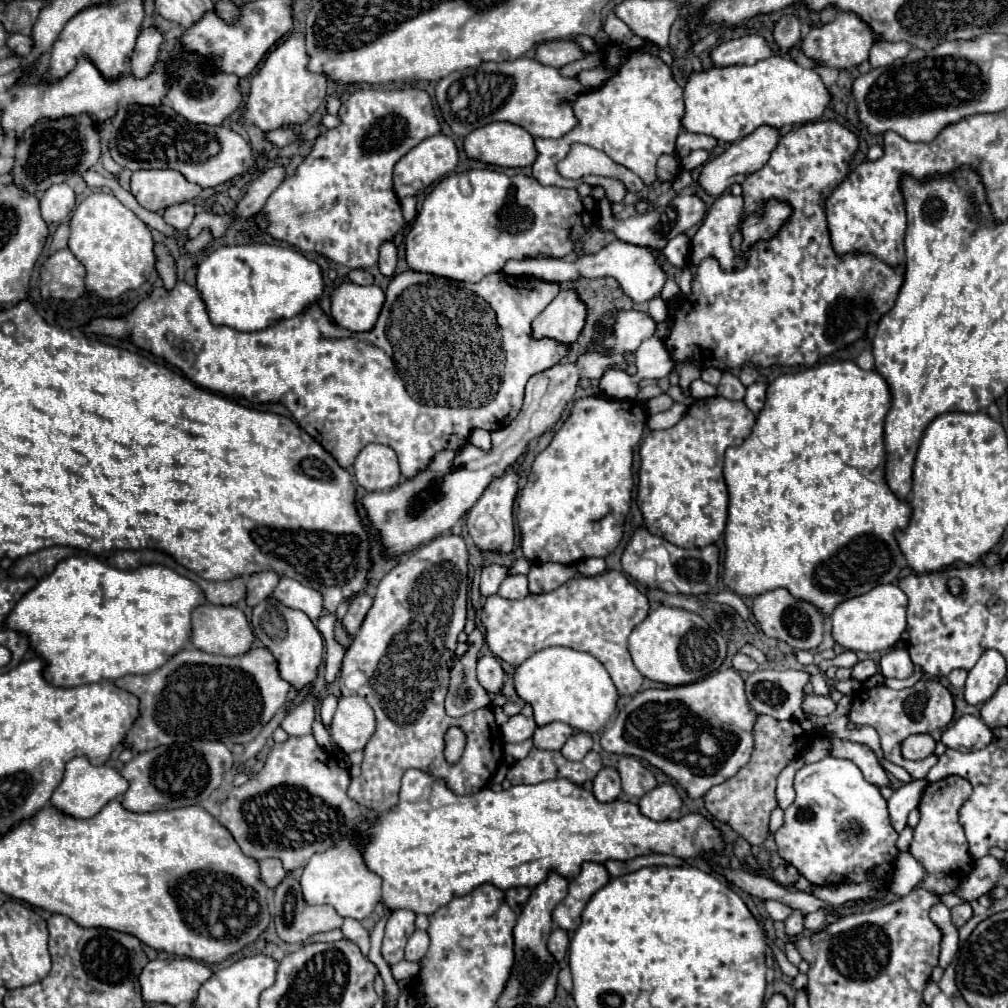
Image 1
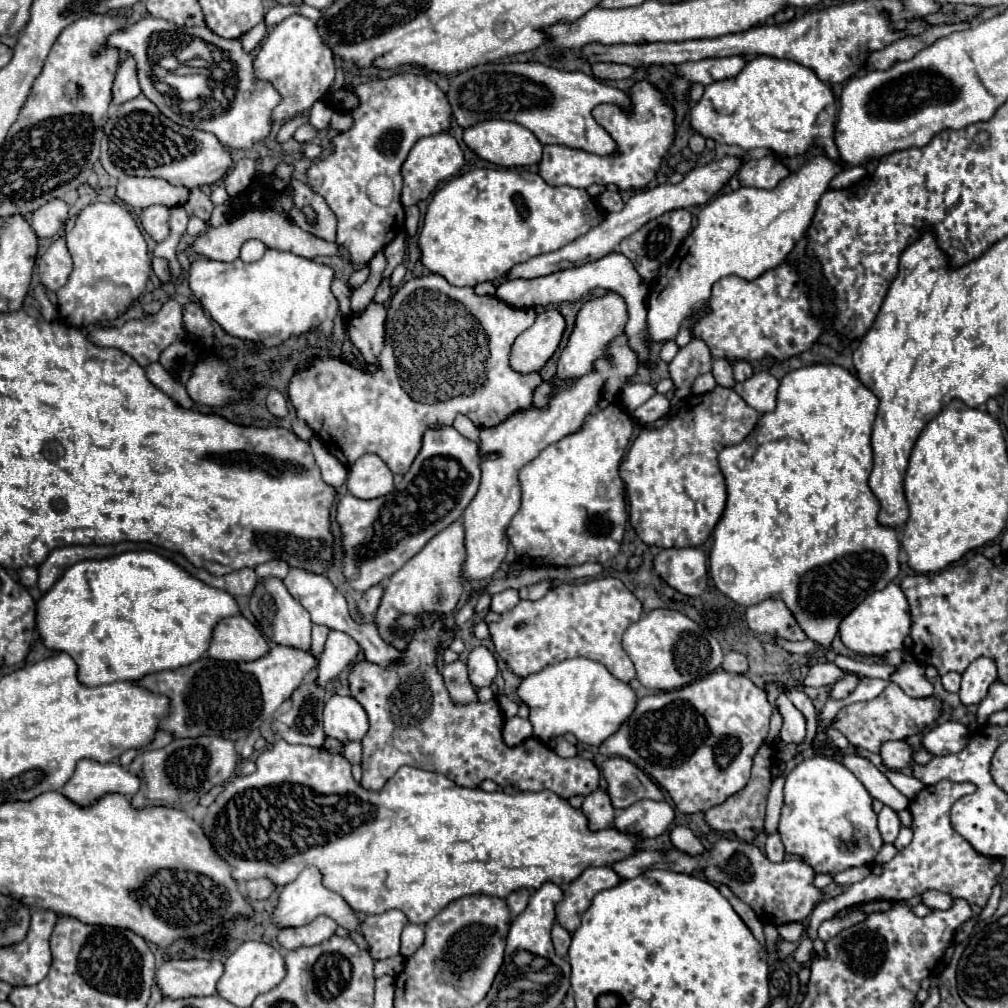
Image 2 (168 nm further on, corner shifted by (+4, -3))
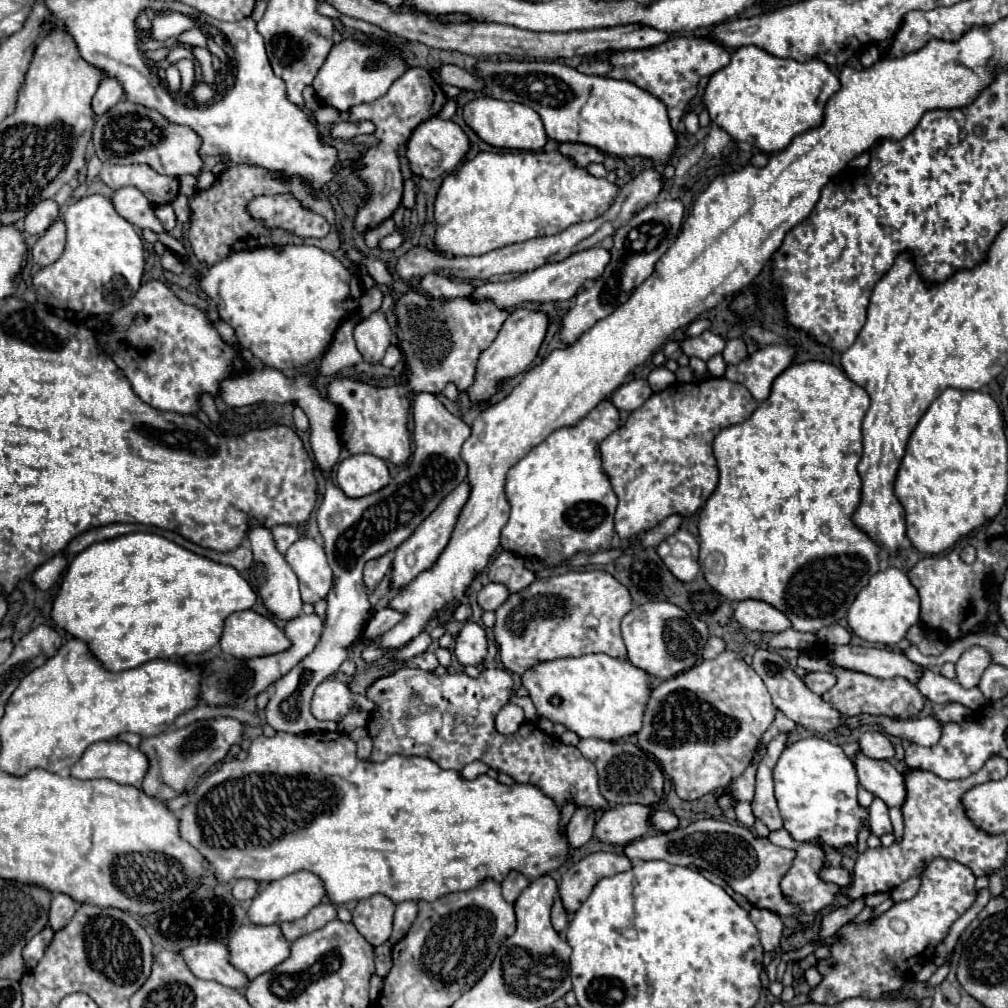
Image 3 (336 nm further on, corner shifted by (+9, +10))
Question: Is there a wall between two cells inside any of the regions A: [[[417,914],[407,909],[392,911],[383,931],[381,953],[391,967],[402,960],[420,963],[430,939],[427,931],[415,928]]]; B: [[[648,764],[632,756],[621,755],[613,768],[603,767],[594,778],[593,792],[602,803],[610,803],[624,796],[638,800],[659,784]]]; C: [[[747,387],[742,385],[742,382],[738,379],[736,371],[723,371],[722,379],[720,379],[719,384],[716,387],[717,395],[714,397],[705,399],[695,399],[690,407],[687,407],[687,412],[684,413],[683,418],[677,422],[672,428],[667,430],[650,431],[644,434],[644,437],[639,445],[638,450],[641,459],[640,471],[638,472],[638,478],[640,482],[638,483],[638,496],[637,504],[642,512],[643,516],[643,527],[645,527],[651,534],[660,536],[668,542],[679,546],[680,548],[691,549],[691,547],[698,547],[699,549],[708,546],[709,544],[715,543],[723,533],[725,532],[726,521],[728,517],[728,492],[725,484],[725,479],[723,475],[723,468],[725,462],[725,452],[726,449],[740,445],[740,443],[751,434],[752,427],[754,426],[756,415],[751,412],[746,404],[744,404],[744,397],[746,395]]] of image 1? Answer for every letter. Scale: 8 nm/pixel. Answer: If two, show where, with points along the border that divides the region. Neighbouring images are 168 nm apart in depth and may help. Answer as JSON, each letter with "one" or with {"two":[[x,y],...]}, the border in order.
{"A":{"two":[[417,929],[405,943],[405,958]]},"B":{"two":[[615,766],[620,777],[623,795]]},"C":{"two":[[716,395],[729,399],[742,401]]}}

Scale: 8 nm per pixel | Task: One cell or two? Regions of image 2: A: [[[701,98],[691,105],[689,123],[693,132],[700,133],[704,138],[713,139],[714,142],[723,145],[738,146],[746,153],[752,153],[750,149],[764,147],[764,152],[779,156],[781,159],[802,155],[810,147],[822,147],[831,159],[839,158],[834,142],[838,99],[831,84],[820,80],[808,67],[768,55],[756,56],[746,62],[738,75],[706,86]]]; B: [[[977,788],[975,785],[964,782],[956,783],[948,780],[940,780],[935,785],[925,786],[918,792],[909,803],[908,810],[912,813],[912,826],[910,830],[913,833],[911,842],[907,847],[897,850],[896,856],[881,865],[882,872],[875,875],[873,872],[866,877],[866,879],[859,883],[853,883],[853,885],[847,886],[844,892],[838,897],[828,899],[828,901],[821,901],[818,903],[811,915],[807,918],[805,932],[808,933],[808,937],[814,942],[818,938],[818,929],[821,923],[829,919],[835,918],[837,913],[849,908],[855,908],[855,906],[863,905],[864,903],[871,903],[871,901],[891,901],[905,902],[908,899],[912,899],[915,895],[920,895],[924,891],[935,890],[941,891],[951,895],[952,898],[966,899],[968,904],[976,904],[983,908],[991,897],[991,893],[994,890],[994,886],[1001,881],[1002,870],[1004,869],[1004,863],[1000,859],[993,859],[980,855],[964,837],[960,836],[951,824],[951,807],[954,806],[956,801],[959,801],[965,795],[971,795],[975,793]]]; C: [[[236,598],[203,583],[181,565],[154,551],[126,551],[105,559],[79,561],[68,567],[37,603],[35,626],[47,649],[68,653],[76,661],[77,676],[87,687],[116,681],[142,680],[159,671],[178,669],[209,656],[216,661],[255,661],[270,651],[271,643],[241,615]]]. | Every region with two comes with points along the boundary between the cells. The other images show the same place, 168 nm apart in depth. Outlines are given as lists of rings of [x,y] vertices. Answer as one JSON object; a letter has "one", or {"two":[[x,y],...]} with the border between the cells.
{"A":"one","B":"one","C":{"two":[[240,614],[225,616],[215,625],[207,648],[207,655]]}}

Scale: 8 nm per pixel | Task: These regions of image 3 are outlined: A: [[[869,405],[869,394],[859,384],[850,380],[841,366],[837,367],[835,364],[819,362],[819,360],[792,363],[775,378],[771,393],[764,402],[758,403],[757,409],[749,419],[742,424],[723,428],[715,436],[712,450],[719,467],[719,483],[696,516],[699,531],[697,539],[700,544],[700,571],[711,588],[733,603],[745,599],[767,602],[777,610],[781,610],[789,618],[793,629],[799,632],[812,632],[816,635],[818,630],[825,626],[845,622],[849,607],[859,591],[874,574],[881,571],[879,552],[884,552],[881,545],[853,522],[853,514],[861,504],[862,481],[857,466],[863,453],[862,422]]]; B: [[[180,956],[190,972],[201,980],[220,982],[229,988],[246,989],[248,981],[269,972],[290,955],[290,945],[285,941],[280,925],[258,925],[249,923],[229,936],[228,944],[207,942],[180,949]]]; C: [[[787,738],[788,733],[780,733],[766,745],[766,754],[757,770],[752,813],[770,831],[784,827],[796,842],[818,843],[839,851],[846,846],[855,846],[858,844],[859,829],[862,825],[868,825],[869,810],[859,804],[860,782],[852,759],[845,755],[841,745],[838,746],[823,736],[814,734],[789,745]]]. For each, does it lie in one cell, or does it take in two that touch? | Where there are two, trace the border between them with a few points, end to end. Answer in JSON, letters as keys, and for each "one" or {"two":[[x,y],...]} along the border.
{"A":"one","B":{"two":[[226,944],[228,961],[244,975],[247,981]]},"C":{"two":[[787,744],[776,759],[771,770],[774,798],[784,826]]}}

